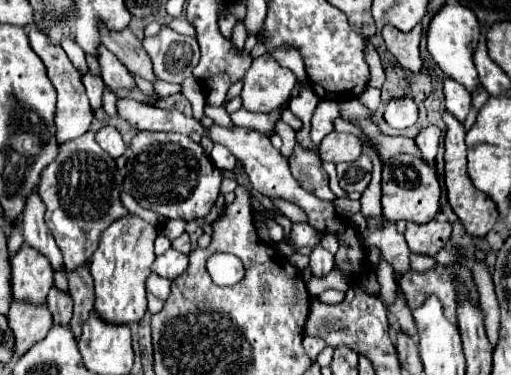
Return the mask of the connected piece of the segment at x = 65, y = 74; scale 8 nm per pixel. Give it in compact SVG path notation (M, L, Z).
M35 27L29 29L29 43L31 43L31 49L43 61L43 65L47 69L47 75L49 75L53 87L57 89L57 113L55 113L57 141L59 143L65 143L65 141L71 141L71 139L81 137L83 133L89 131L91 121L93 121L93 109L91 109L89 99L85 95L85 87L81 83L81 73L71 65L67 53L59 45L57 47L49 45L47 37L43 37L43 33L39 33L39 29L35 29Z

